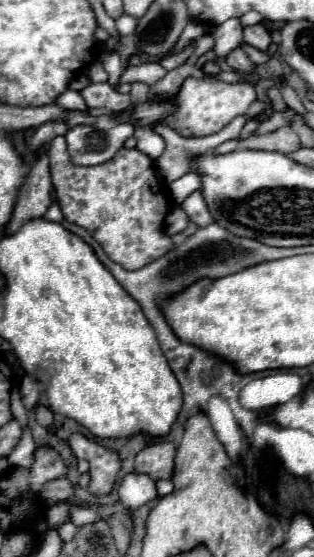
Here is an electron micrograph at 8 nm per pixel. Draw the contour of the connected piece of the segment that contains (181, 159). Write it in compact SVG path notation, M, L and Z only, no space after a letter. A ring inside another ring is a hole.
M255 100L253 104L251 104L251 108L249 108L249 112L245 112L245 114L241 114L241 116L237 116L229 126L225 126L221 132L217 132L217 134L209 134L209 136L201 136L201 138L185 138L185 136L181 136L179 132L175 132L173 128L169 128L169 126L165 126L165 124L159 124L159 126L155 126L155 132L157 134L161 134L163 138L165 138L165 144L167 144L167 148L165 148L165 152L155 160L155 170L157 170L157 176L165 182L165 184L171 184L173 180L177 180L177 178L181 178L183 174L187 174L189 170L191 170L191 160L195 158L195 156L199 156L199 154L207 154L207 152L213 152L219 144L223 144L223 142L227 142L227 140L237 140L239 138L239 134L241 134L241 128L245 126L245 122L247 120L251 120L251 118L255 118L255 116L259 116L261 112L263 112L263 108L265 108L265 102L261 102L261 100Z

